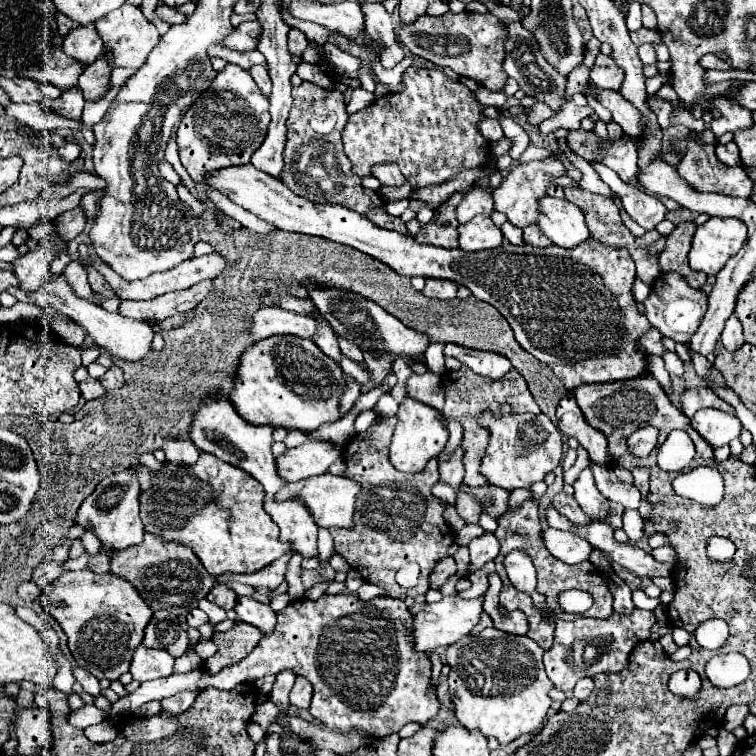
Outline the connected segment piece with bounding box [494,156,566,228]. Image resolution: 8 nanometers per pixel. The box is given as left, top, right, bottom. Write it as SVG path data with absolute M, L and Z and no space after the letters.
M554 156L544 158L544 160L534 160L528 164L518 164L504 178L504 182L494 190L494 208L498 212L504 212L508 220L518 228L536 224L538 222L538 198L544 198L548 194L546 190L560 176L566 176L566 166L560 158L554 158Z

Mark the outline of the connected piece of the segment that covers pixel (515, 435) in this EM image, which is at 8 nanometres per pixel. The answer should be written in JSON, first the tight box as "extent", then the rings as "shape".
{"extent":[480,412,562,490],"shape":[[[486,412],[480,416],[480,424],[490,428],[490,444],[480,470],[494,486],[504,490],[530,488],[534,482],[542,482],[562,460],[562,434],[552,422],[542,422],[542,418],[532,414],[502,414],[498,418],[488,418]]]}

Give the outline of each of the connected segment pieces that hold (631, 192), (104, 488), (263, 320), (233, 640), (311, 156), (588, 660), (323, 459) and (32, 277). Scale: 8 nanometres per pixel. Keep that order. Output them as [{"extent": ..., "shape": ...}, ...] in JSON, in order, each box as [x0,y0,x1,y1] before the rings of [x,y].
[{"extent":[592,162,668,230],"shape":[[[592,162],[592,168],[612,188],[612,192],[616,192],[622,198],[624,210],[644,230],[652,230],[658,222],[664,220],[668,210],[656,196],[650,196],[650,194],[642,192],[640,188],[632,188],[632,186],[624,184],[608,166],[602,166],[602,162]]]},{"extent":[76,468,144,550],"shape":[[[126,468],[122,472],[116,472],[112,476],[106,476],[96,490],[82,502],[76,522],[86,526],[88,530],[94,530],[96,536],[106,546],[114,546],[116,550],[124,550],[128,546],[134,546],[142,542],[144,526],[140,518],[140,484],[136,476],[136,468]]]},{"extent":[252,308,316,340],"shape":[[[262,308],[254,314],[252,340],[264,340],[276,334],[294,334],[312,339],[316,332],[316,321],[308,316],[284,310],[284,308]]]},{"extent":[204,622,262,674],"shape":[[[240,622],[238,628],[220,632],[212,636],[212,642],[218,646],[218,652],[204,662],[204,668],[210,674],[216,674],[222,668],[245,658],[260,642],[262,632],[256,626]]]},{"extent":[282,82,406,232],"shape":[[[302,82],[298,88],[292,88],[292,110],[288,116],[288,140],[284,148],[284,172],[282,182],[298,196],[312,200],[312,202],[334,202],[340,206],[346,206],[368,220],[372,220],[376,226],[396,232],[406,232],[406,224],[390,216],[384,210],[384,200],[378,196],[378,192],[368,190],[362,186],[362,180],[356,178],[350,170],[350,160],[344,154],[342,148],[342,128],[348,120],[344,96],[340,92],[322,92],[320,86],[312,82]]]},{"extent":[544,608,656,692],"shape":[[[634,608],[632,614],[612,614],[610,618],[604,620],[594,618],[576,618],[572,622],[558,620],[554,632],[554,644],[544,654],[546,674],[558,690],[566,692],[572,690],[574,684],[584,676],[594,678],[596,674],[602,672],[606,674],[620,672],[624,670],[624,666],[630,664],[630,654],[634,646],[652,636],[654,624],[656,624],[654,614],[650,610],[640,608]]]},{"extent":[276,442,336,482],"shape":[[[306,442],[298,448],[290,448],[286,454],[276,458],[278,474],[288,480],[296,482],[308,476],[328,472],[330,464],[336,460],[336,448],[330,444],[320,442]]]},{"extent":[14,238,56,294],"shape":[[[46,238],[38,244],[36,250],[30,250],[28,254],[20,256],[14,262],[14,268],[16,268],[14,272],[20,280],[20,290],[24,290],[26,294],[34,294],[34,290],[42,286],[42,280],[52,266],[54,252],[56,252],[54,242]]]}]

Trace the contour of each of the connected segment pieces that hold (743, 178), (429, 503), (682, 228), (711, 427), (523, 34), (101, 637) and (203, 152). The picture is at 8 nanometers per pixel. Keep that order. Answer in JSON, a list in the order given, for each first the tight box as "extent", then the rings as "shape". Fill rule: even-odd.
[{"extent":[678,142,754,198],"shape":[[[688,142],[688,152],[678,166],[678,174],[698,192],[716,192],[738,198],[750,198],[750,194],[754,194],[754,182],[744,168],[730,168],[718,162],[712,144]]]},{"extent":[330,416,454,598],"shape":[[[396,416],[376,418],[364,434],[356,434],[348,442],[344,450],[348,464],[346,478],[356,480],[364,492],[356,502],[354,528],[330,528],[330,534],[334,538],[336,554],[344,556],[366,582],[386,590],[394,598],[400,598],[402,594],[414,598],[430,590],[428,576],[434,570],[434,564],[444,558],[454,544],[454,532],[442,518],[442,502],[432,496],[432,486],[440,480],[438,460],[432,458],[426,464],[426,470],[418,474],[402,474],[400,470],[394,470],[388,452],[394,426]],[[404,562],[420,564],[420,584],[414,588],[402,588],[394,578]]]},{"extent":[658,220,706,288],"shape":[[[694,220],[680,222],[668,236],[666,236],[666,248],[660,252],[658,262],[662,272],[680,272],[686,276],[690,286],[702,288],[706,282],[706,274],[698,274],[698,270],[690,270],[686,262],[686,254],[690,252],[690,242],[696,230]]]},{"extent":[692,408,742,448],"shape":[[[714,408],[698,410],[692,418],[692,426],[712,448],[730,444],[734,438],[740,438],[742,432],[742,424],[736,416]]]},{"extent":[504,24,566,110],"shape":[[[506,24],[508,30],[508,42],[506,42],[506,60],[504,60],[504,70],[510,78],[514,78],[520,88],[528,94],[538,98],[540,102],[546,102],[552,110],[560,110],[564,106],[564,88],[566,88],[566,78],[560,76],[538,52],[538,44],[534,36],[520,24]]]},{"extent":[42,568,152,680],"shape":[[[90,568],[64,572],[54,590],[42,604],[48,616],[56,618],[68,636],[68,648],[74,654],[78,666],[92,672],[98,680],[118,680],[128,672],[132,654],[144,638],[144,628],[152,618],[150,606],[138,596],[138,590],[116,574],[96,574]]]},{"extent":[176,64,268,182],"shape":[[[228,64],[218,72],[210,90],[206,90],[206,94],[202,94],[202,98],[198,98],[198,102],[182,116],[176,132],[180,160],[194,182],[206,182],[206,176],[214,170],[250,164],[254,150],[258,150],[266,138],[268,124],[268,98],[262,96],[250,72],[236,64]]]}]

